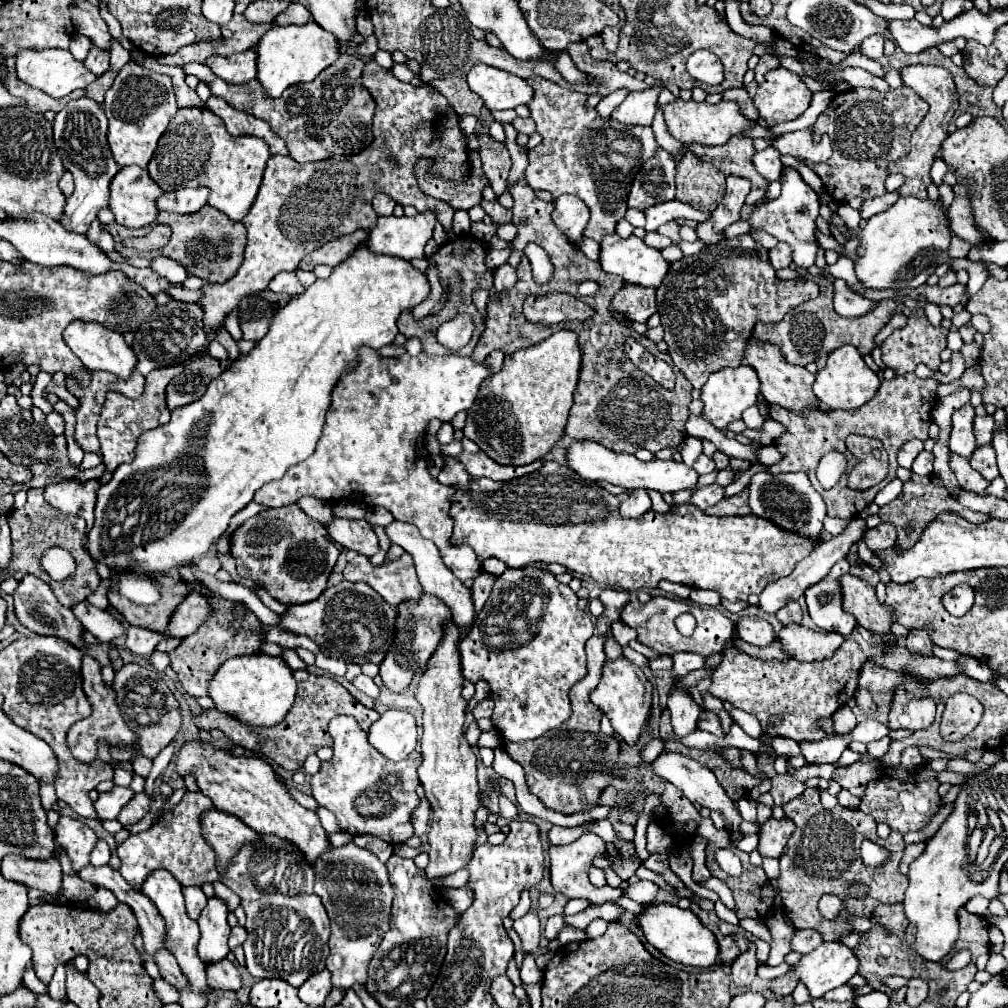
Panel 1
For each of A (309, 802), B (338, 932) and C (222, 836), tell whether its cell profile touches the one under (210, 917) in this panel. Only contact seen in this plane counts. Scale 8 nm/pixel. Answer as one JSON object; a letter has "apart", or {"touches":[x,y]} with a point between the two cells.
{"A":"apart","B":"apart","C":"apart"}

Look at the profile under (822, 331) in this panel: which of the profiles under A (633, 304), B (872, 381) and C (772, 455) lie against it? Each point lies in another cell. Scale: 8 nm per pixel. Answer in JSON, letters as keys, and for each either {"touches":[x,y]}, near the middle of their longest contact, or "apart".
{"A":"apart","B":{"touches":[850,345]},"C":"apart"}

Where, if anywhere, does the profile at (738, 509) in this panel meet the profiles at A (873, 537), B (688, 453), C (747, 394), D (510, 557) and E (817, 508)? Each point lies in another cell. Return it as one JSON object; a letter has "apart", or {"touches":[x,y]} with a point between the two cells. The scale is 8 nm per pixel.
{"A":"apart","B":"apart","C":"apart","D":{"touches":[725,516]},"E":{"touches":[747,501]}}

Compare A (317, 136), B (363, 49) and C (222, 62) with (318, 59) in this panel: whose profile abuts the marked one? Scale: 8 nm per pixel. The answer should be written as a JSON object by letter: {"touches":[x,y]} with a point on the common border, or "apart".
{"A":{"touches":[295,83]},"B":"apart","C":{"touches":[255,63]}}

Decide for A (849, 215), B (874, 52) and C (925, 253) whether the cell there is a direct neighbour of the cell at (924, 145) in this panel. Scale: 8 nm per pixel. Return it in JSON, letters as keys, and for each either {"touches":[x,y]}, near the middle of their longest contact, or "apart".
{"A":"apart","B":"apart","C":{"touches":[914,196]}}

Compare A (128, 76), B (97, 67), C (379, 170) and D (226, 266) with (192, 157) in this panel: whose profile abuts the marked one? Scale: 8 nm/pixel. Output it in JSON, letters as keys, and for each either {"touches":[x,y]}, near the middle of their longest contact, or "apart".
{"A":{"touches":[160,137]},"B":"apart","C":{"touches":[258,189]},"D":{"touches":[224,214]}}

